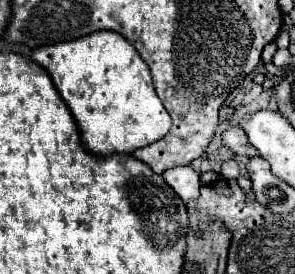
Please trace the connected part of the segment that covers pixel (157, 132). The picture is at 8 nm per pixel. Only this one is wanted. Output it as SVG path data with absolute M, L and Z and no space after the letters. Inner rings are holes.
M96 31L74 41L40 47L32 59L50 73L56 91L80 129L84 145L94 155L134 153L170 131L172 119L154 91L148 65L122 35Z

